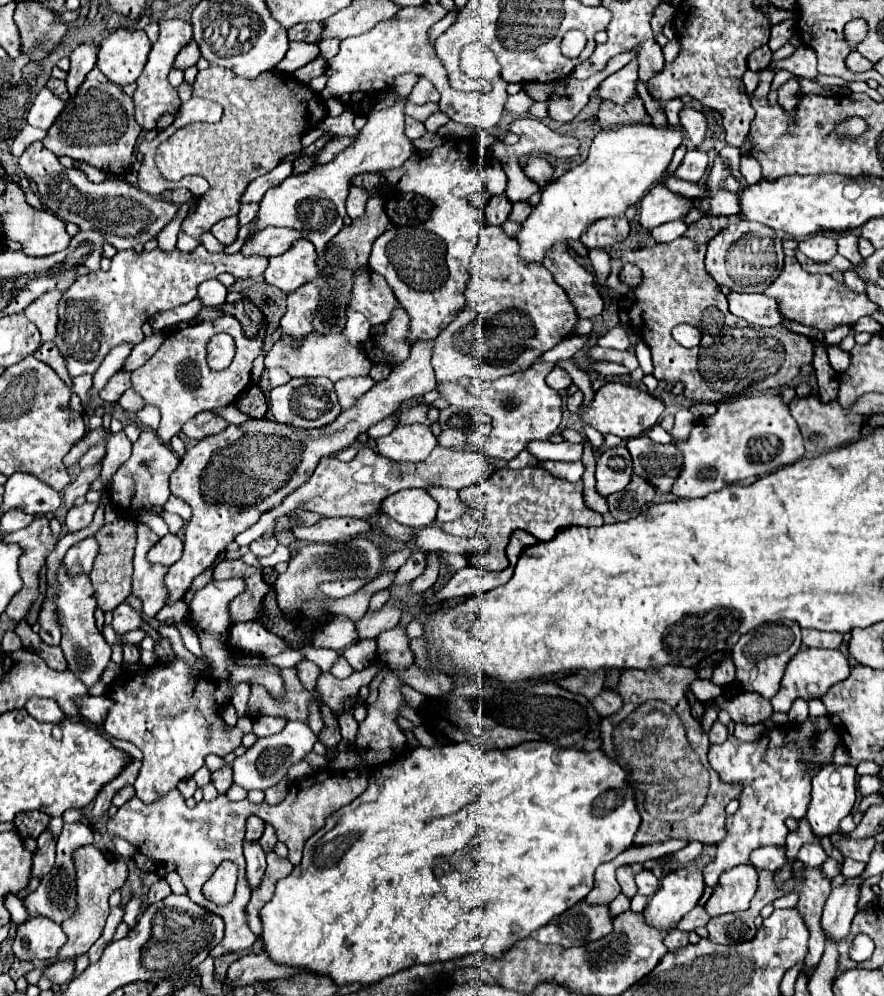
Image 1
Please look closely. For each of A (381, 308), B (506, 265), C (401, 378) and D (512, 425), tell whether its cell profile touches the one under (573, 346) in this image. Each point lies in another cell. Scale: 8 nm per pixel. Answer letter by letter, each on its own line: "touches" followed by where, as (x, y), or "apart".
A: apart
B: touches (555, 344)
C: apart
D: touches (548, 361)

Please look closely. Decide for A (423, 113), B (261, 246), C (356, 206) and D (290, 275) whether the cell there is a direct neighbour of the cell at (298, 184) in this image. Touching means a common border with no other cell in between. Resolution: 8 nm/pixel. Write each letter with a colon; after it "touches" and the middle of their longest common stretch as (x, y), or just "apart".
A: touches (403, 109)
B: touches (279, 227)
C: touches (345, 201)
D: touches (311, 242)

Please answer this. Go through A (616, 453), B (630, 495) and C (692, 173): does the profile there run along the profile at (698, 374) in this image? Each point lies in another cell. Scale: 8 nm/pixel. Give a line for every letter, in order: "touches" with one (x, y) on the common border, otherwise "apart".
A: apart
B: apart
C: apart

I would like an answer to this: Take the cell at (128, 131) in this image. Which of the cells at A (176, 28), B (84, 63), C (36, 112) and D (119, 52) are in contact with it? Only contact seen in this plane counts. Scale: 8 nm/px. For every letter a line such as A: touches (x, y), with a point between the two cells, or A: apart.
A: touches (134, 113)
B: touches (84, 81)
C: touches (58, 117)
D: touches (106, 77)

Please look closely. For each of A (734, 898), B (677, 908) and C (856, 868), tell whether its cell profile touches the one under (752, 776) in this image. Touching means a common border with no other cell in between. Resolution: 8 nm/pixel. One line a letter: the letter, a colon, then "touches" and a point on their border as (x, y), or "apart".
A: touches (727, 870)
B: touches (703, 877)
C: apart

